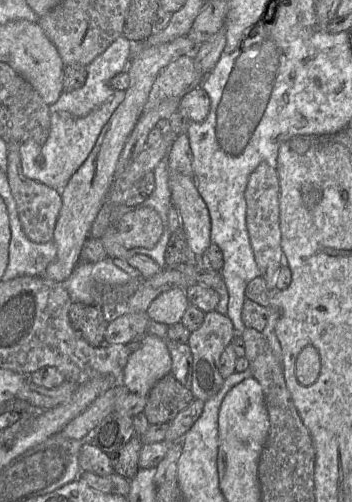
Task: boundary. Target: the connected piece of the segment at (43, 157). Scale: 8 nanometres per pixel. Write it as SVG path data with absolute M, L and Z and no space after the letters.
M120 35L108 48L86 66L84 85L73 91L63 91L58 100L49 105L51 126L43 144L28 140L21 144L22 173L25 177L43 183L60 194L74 173L88 158L95 143L116 108L123 102L125 91L110 86L110 79L127 69L133 43Z

